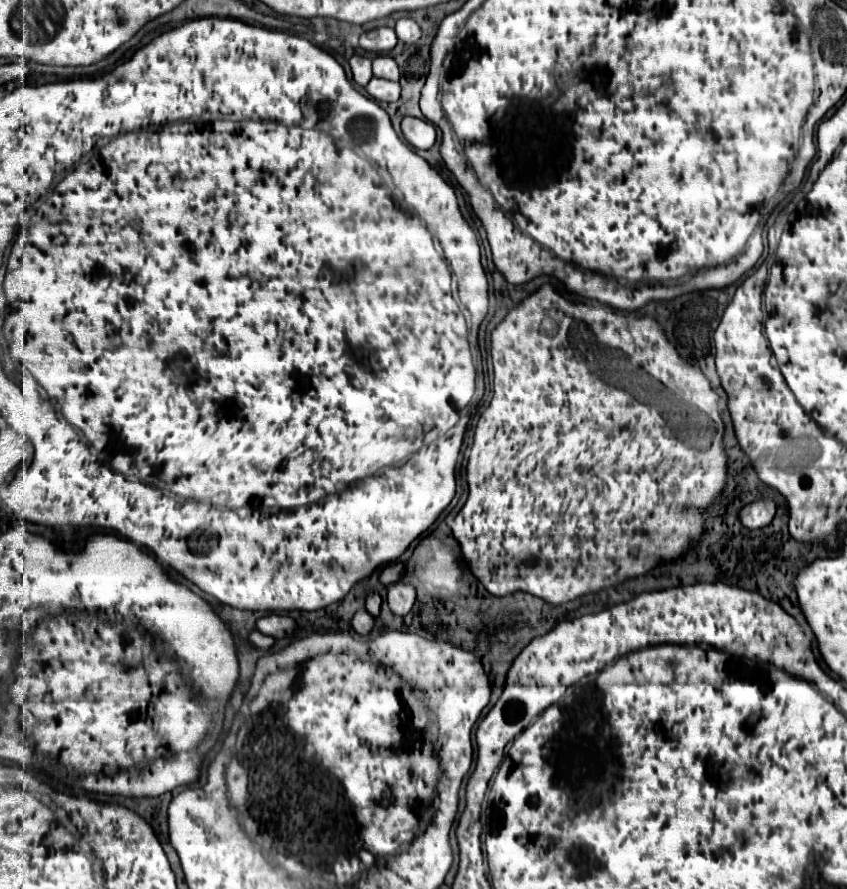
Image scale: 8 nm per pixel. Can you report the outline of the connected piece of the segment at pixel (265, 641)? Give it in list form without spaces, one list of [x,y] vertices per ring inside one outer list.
[[[252,631],[252,633],[250,633],[250,643],[252,643],[254,647],[266,651],[266,649],[270,649],[270,647],[274,645],[274,639],[268,637],[268,635],[262,635],[260,631]]]

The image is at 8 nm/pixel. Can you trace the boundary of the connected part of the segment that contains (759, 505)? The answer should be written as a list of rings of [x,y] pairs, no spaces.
[[[762,499],[762,501],[754,501],[742,507],[738,513],[738,519],[746,529],[754,531],[754,529],[766,527],[772,521],[774,513],[776,513],[776,503],[770,499]]]

